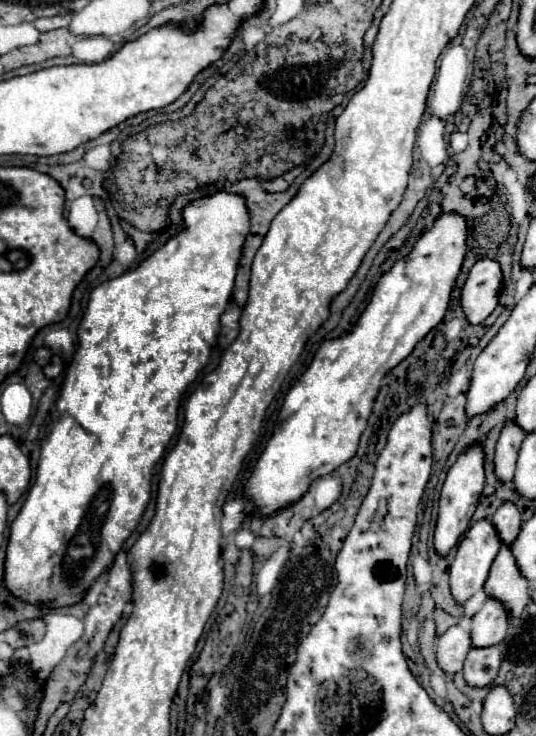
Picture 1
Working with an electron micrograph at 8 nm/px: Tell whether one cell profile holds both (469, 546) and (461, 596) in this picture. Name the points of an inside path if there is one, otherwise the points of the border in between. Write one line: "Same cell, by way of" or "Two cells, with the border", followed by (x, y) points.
Same cell, by way of (468, 571)

